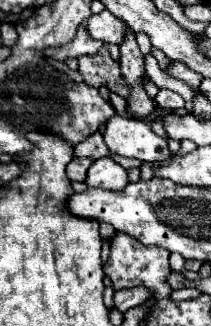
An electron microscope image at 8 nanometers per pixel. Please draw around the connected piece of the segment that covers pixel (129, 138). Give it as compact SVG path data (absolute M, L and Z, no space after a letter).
M112 116L106 124L104 142L114 154L138 158L140 162L168 160L172 156L166 138L154 134L148 124L132 118Z

